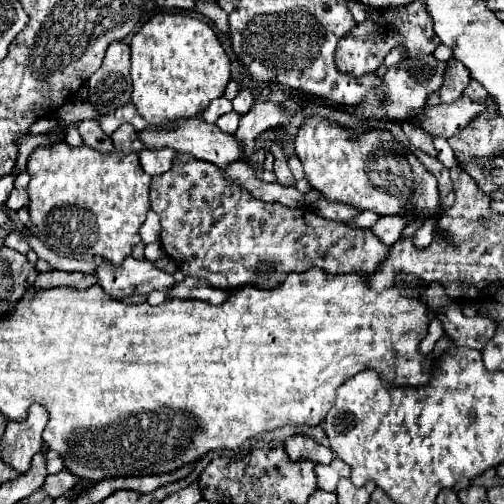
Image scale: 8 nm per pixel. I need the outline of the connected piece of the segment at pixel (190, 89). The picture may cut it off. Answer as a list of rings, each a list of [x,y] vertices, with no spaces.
[[[158,13],[132,37],[132,103],[156,127],[166,121],[196,117],[210,101],[224,95],[230,59],[212,27],[182,13]]]

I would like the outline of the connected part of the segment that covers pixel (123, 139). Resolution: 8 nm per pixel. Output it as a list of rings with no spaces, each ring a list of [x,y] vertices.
[[[122,123],[112,135],[110,135],[110,139],[112,139],[112,143],[114,143],[114,149],[118,151],[118,153],[132,153],[132,151],[142,151],[144,149],[144,145],[142,145],[142,141],[138,141],[138,137],[136,137],[136,129],[130,125],[130,123]]]

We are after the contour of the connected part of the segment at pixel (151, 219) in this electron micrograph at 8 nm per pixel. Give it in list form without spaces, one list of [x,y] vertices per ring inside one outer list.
[[[152,209],[148,211],[148,217],[140,229],[140,237],[142,237],[142,243],[152,243],[160,239],[160,217]]]

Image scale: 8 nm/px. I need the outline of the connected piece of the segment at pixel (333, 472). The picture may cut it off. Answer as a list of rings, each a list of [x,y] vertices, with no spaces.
[[[334,459],[328,465],[316,465],[316,479],[318,487],[324,491],[336,491],[336,483],[342,477],[350,477],[350,467],[342,459]]]

